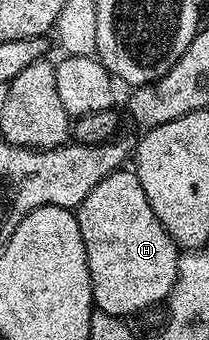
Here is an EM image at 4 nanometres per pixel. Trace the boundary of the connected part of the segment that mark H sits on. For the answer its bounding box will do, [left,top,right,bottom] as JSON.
[75,170,179,317]

